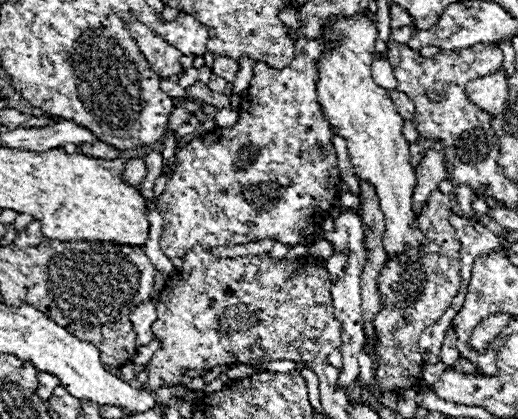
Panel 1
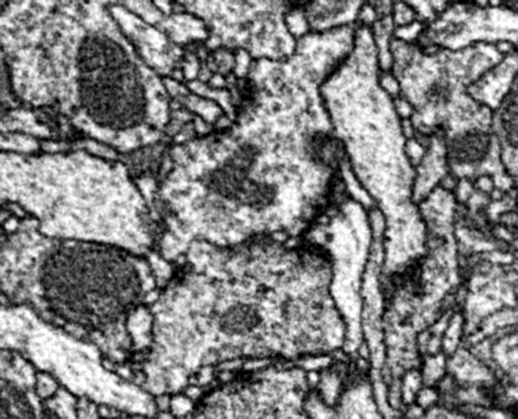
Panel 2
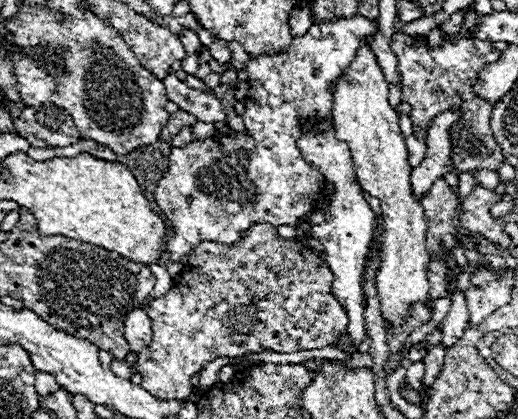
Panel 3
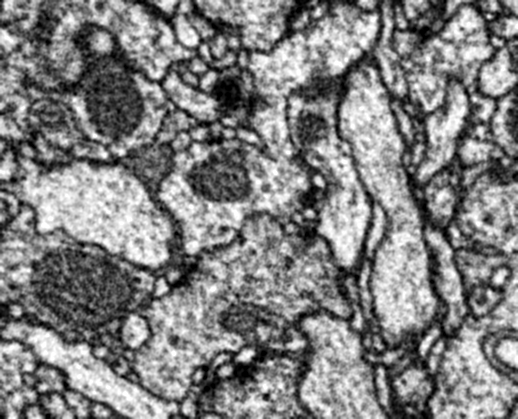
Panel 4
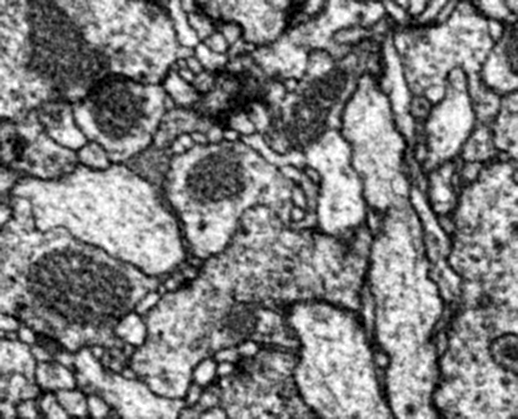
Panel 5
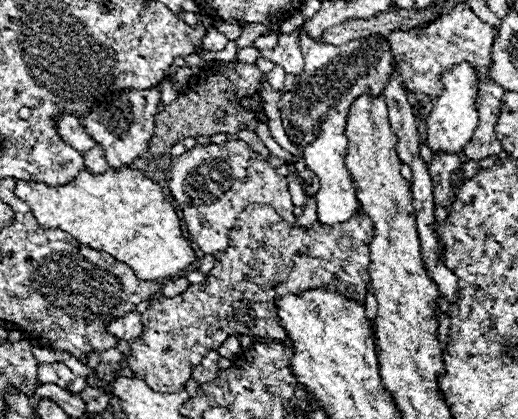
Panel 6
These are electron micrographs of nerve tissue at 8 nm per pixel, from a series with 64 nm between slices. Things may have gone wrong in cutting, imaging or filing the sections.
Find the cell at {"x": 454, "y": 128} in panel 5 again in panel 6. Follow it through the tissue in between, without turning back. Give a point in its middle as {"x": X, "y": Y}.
{"x": 454, "y": 120}

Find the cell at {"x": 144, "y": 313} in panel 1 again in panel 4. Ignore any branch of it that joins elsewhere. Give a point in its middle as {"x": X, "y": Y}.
{"x": 135, "y": 332}

